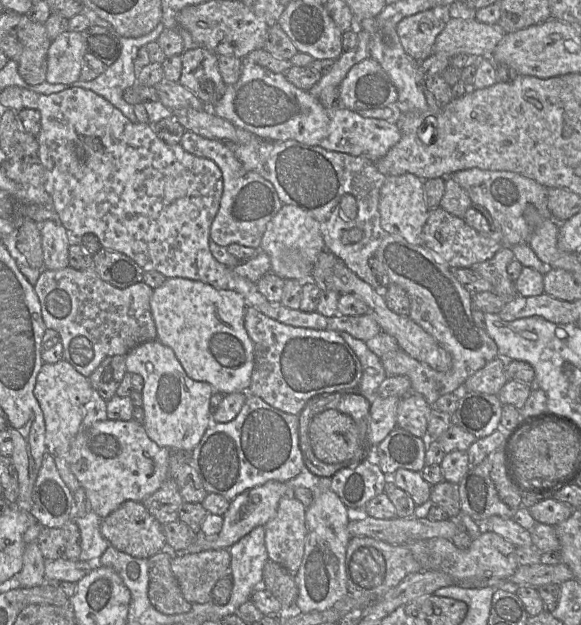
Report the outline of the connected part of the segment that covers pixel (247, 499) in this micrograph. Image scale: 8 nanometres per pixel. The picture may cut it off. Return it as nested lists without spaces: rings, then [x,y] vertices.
[[[268,481],[263,485],[253,487],[245,492],[239,494],[235,497],[229,504],[229,508],[226,513],[223,515],[224,522],[221,531],[213,536],[204,536],[202,534],[198,534],[194,542],[189,545],[186,550],[183,552],[172,552],[175,553],[199,553],[206,550],[219,550],[219,549],[229,549],[232,545],[238,542],[240,539],[245,537],[248,533],[250,533],[253,529],[258,526],[264,526],[267,522],[272,519],[278,508],[279,501],[282,497],[294,497],[294,487],[287,482],[279,482],[279,481]]]

